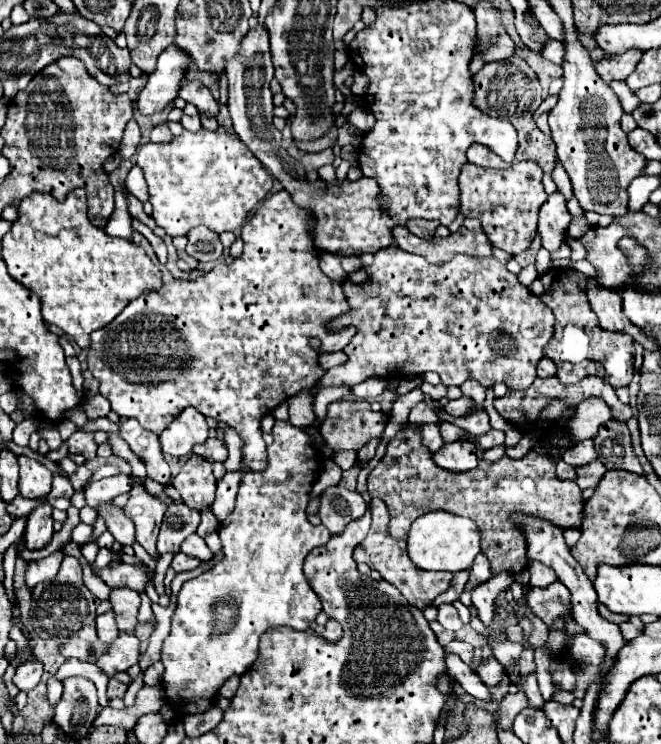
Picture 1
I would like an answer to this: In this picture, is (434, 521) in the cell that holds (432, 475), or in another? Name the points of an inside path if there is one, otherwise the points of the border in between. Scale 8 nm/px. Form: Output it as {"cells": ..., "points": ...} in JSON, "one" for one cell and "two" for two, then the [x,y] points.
{"cells":"two","points":[[407,540],[411,524],[420,515],[433,510],[444,510],[456,515],[472,518],[476,521],[481,531],[481,552]]}

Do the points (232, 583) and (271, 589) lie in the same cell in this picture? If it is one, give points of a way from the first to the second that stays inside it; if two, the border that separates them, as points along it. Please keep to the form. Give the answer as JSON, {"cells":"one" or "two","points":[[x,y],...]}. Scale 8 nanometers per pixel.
{"cells":"one","points":[[270,594]]}

